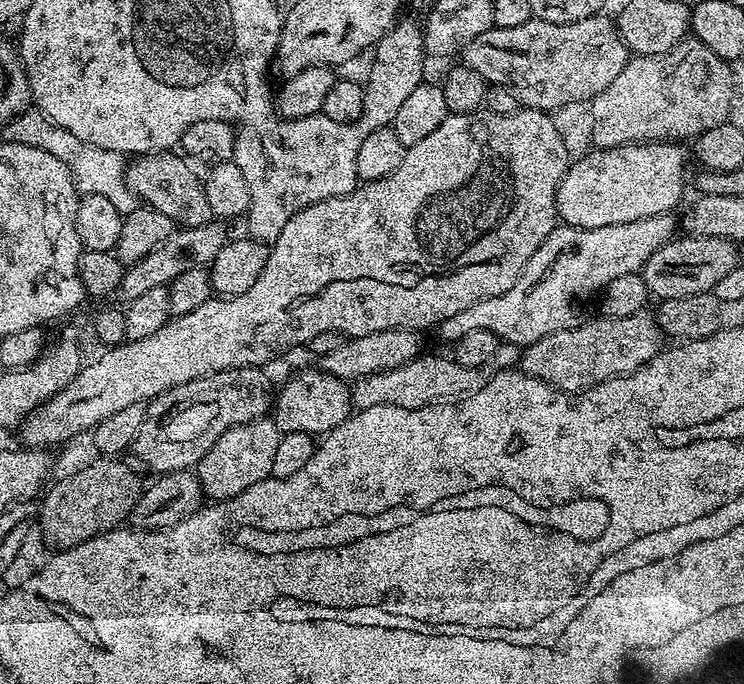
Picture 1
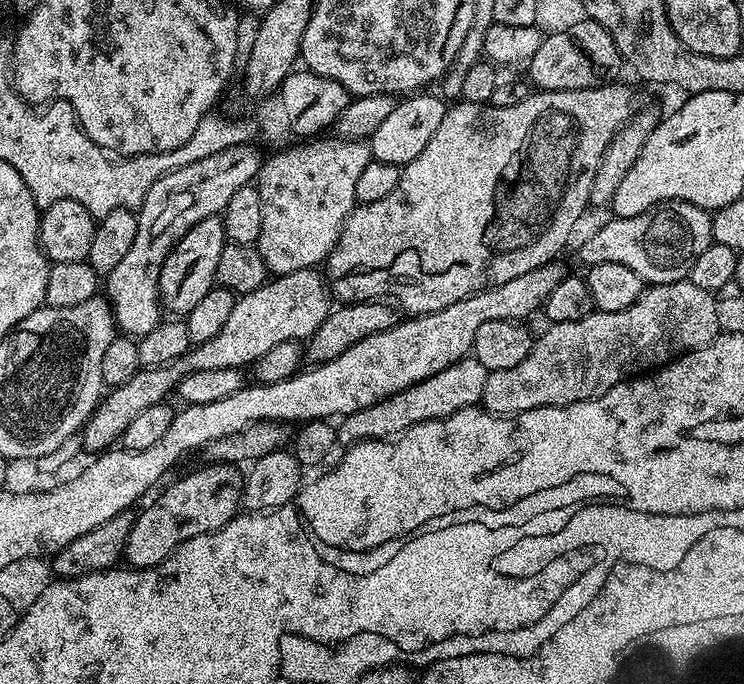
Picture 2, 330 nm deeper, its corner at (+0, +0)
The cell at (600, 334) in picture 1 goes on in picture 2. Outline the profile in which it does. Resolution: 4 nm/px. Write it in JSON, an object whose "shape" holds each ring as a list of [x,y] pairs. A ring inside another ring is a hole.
{"shape":[[[685,278],[673,284],[645,287],[642,295],[626,310],[593,310],[586,318],[578,318],[578,322],[549,323],[548,329],[533,339],[530,354],[526,354],[526,358],[522,358],[518,366],[510,366],[510,370],[489,372],[480,404],[484,411],[494,416],[516,416],[520,412],[529,412],[535,408],[553,408],[592,400],[595,396],[606,394],[606,390],[618,386],[626,379],[663,368],[684,353],[698,350],[715,340],[722,332],[717,303],[717,297],[711,291],[700,289]]]}

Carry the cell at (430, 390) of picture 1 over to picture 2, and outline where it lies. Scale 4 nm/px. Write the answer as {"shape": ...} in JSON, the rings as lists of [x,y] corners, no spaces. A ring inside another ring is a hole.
{"shape":[[[464,356],[458,362],[446,366],[446,370],[438,370],[438,374],[406,390],[395,392],[392,396],[379,400],[377,404],[343,417],[336,428],[337,441],[341,445],[351,446],[362,440],[387,440],[422,422],[441,420],[463,408],[475,408],[480,404],[488,374],[486,366],[482,366],[482,362],[478,362],[475,356]]]}

